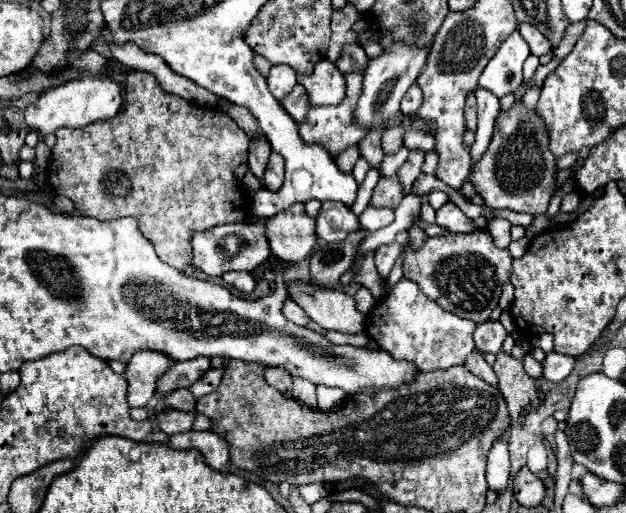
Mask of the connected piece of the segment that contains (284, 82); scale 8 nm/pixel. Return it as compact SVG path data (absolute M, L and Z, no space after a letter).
M274 65L268 75L268 89L280 101L296 85L296 73L288 65Z

